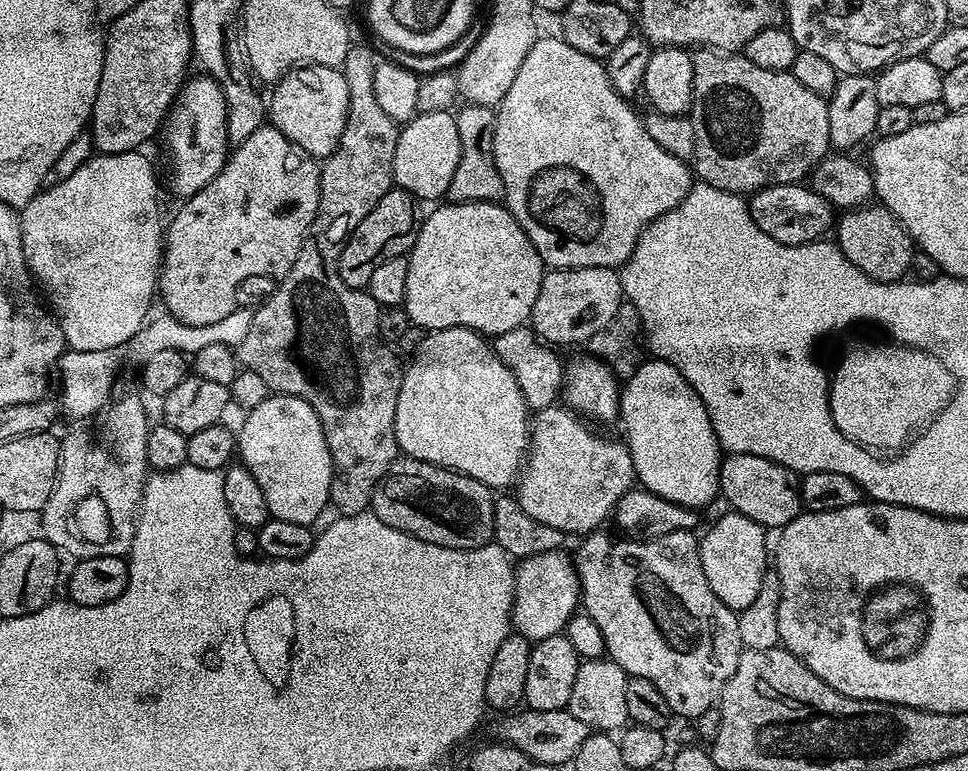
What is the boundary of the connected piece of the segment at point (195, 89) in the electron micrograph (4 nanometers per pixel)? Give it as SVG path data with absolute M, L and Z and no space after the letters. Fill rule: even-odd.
M199 74L181 87L166 117L168 152L172 155L172 188L180 198L192 196L224 169L230 155L226 134L226 98L219 79Z

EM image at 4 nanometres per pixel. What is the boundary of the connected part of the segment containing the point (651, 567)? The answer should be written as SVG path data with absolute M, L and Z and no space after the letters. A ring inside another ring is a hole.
M604 530L589 532L580 549L574 552L576 573L580 575L580 599L583 611L602 630L607 655L629 677L646 678L662 690L677 717L695 718L717 707L726 682L740 661L742 645L738 634L738 615L710 590L706 570L702 570L700 541L692 530L678 530L655 538L624 538L608 552Z

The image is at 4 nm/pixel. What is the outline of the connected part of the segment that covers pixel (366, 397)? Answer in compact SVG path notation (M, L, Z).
M366 45L349 47L342 65L350 94L348 117L340 145L329 154L320 168L318 210L308 227L294 266L271 289L270 295L263 301L265 304L253 311L250 334L246 334L246 342L238 349L239 363L260 375L269 390L282 396L302 398L318 414L332 459L330 504L342 516L369 511L376 483L388 473L388 467L398 458L396 411L402 364L396 361L392 353L395 352L393 345L387 344L382 334L378 334L380 304L370 298L367 290L346 286L340 273L340 255L352 225L362 222L362 218L366 218L366 214L378 206L378 198L382 198L382 194L394 186L392 171L398 126L390 114L378 106L378 98L374 94L377 63L377 57L372 57Z

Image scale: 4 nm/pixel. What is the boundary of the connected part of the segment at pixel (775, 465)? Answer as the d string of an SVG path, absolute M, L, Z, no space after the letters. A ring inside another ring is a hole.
M734 452L721 459L719 495L728 499L727 507L731 511L740 512L766 530L785 528L802 511L800 476L778 462L754 454Z

